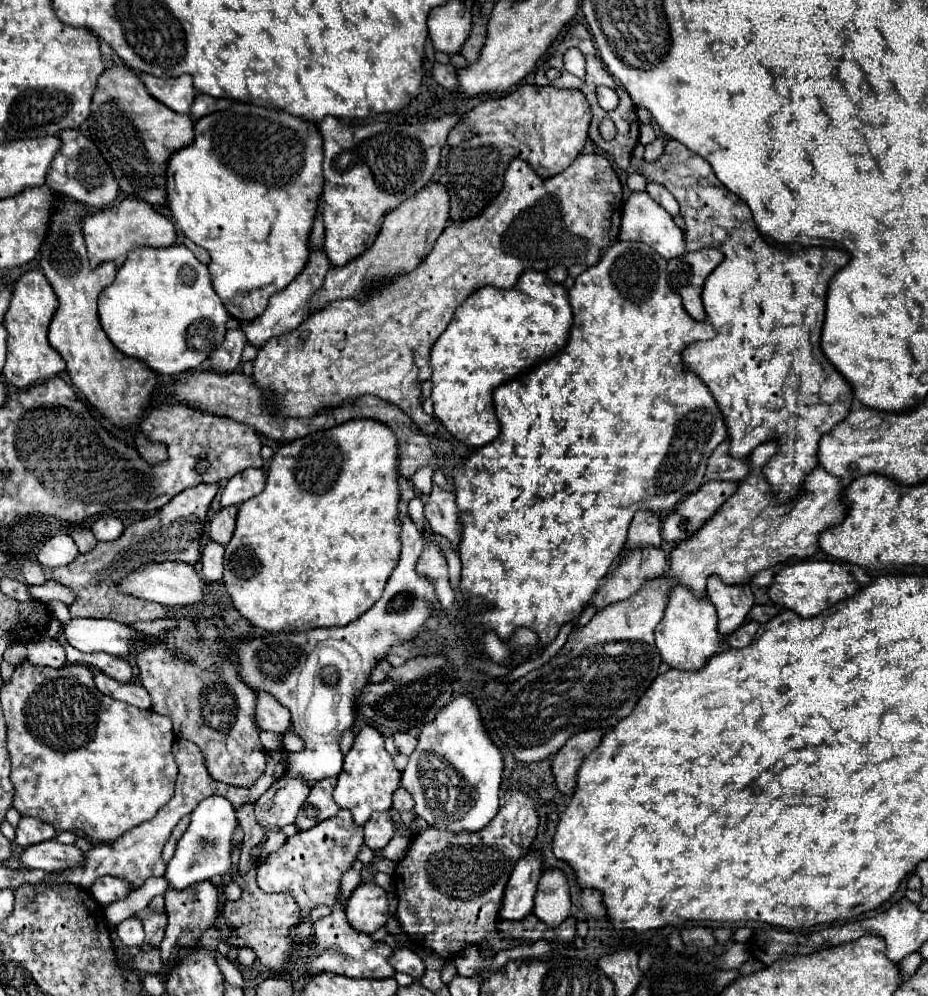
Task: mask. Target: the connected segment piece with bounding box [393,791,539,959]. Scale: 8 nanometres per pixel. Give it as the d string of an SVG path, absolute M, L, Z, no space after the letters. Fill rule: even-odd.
M509 791L505 795L505 805L499 809L495 819L481 831L481 833L445 833L429 827L427 831L415 835L407 855L397 863L395 869L395 883L397 883L397 897L399 909L397 919L401 929L419 941L431 953L453 959L459 955L467 945L481 945L481 939L487 939L495 947L495 951L503 951L515 947L517 941L507 941L497 931L497 911L501 907L501 897L509 875L521 855L529 849L531 841L535 839L535 829L539 825L537 811L527 795L521 791Z

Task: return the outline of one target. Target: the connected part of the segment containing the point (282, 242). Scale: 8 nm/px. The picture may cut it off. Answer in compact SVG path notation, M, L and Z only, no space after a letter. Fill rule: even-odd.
M233 103L229 109L225 111L217 111L211 115L201 117L195 123L195 141L173 153L169 167L167 167L167 199L169 199L169 209L171 215L175 217L175 221L179 223L181 231L185 237L189 237L193 243L205 247L211 255L211 263L209 263L209 275L211 275L211 285L215 289L215 293L219 295L219 299L223 301L223 305L227 307L227 311L231 313L231 317L235 317L237 321L251 321L255 317L259 317L265 307L269 297L275 291L281 291L283 287L287 287L305 267L305 261L309 259L309 235L311 235L311 227L317 215L317 203L319 203L319 195L323 189L323 171L321 171L321 161L323 161L323 141L321 141L321 133L317 129L315 123L293 117L289 113L277 111L277 109L267 109L267 107L257 107L257 105L247 105L247 103Z

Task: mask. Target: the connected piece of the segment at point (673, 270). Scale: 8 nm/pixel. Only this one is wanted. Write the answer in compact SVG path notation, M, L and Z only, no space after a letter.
M717 247L685 253L669 261L669 283L683 299L685 311L697 321L707 319L701 301L701 291L705 279L721 261L723 261L723 253Z

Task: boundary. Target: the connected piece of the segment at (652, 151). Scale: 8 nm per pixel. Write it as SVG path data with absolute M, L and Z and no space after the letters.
M655 139L651 145L645 147L645 161L657 161L661 157L663 149L665 149L663 141L661 139Z

